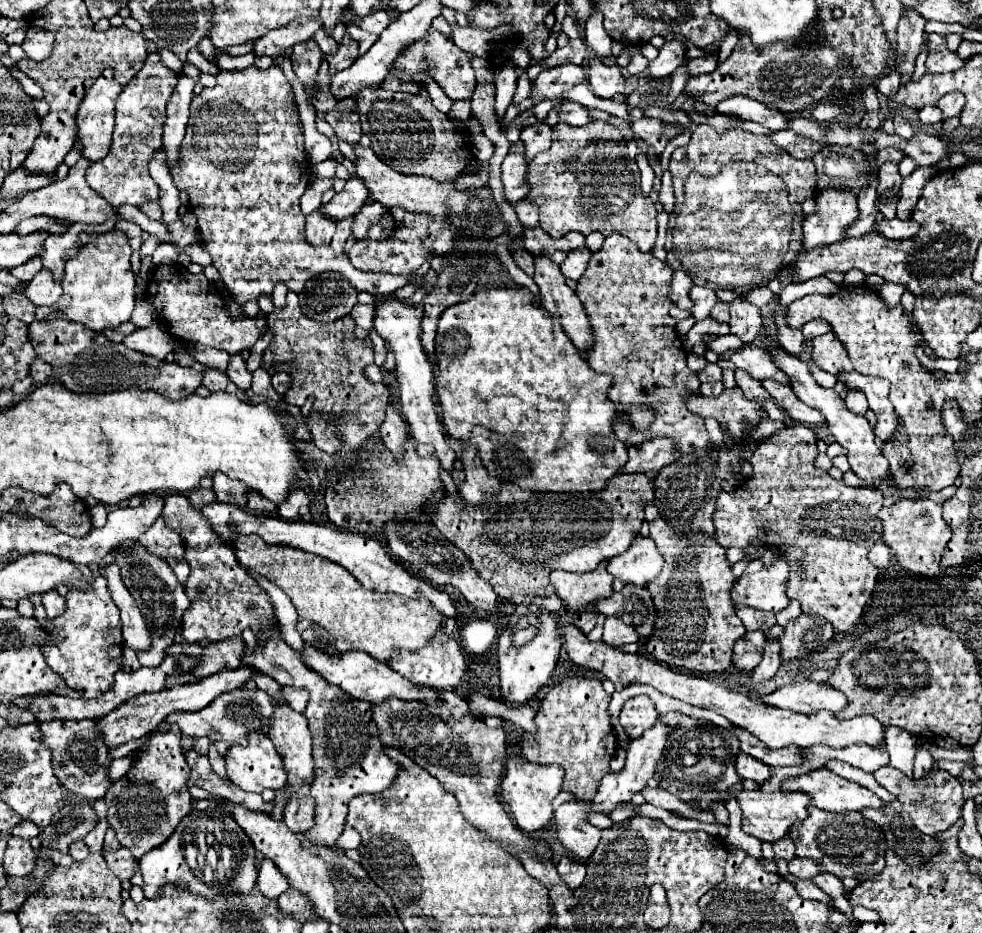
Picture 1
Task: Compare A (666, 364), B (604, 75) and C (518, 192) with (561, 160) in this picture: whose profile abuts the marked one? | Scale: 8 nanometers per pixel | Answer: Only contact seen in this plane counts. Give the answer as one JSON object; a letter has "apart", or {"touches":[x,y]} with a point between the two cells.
{"A":{"touches":[631,241]},"B":"apart","C":{"touches":[526,178]}}

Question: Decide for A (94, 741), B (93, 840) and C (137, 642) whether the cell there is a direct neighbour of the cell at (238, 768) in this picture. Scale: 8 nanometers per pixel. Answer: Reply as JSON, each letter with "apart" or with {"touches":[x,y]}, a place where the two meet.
{"A":"apart","B":"apart","C":"apart"}

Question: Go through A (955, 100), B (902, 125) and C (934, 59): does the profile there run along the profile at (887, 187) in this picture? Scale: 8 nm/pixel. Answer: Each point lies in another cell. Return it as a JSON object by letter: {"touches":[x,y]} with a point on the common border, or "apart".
{"A":"apart","B":"apart","C":"apart"}

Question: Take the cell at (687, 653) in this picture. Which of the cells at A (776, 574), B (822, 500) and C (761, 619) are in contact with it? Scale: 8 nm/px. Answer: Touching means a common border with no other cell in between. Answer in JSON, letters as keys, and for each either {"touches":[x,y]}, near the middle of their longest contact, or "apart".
{"A":{"touches":[731,592]},"B":{"touches":[719,543]},"C":{"touches":[739,618]}}

